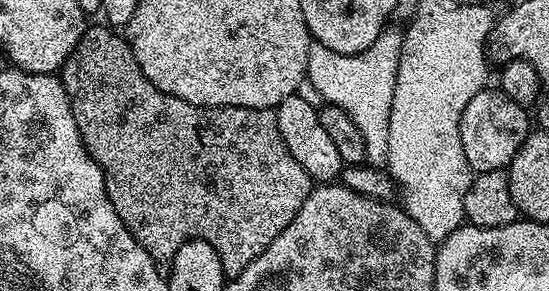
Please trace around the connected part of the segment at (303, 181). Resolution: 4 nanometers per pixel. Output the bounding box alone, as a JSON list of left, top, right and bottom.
[62,25,314,275]

